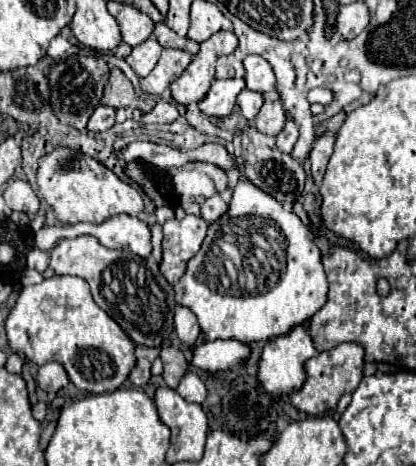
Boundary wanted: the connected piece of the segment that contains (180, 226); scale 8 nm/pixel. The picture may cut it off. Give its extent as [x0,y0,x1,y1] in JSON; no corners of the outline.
[160,215,208,283]

